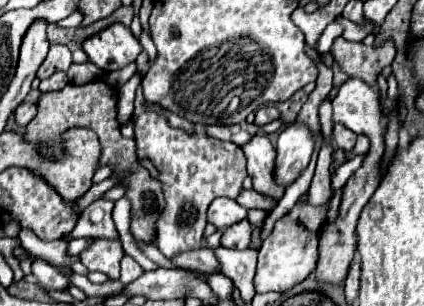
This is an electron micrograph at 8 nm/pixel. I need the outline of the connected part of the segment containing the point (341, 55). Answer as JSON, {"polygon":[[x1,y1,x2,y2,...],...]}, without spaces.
{"polygon":[[339,36,331,46,331,54,347,76,361,78,365,84,373,86,377,84,381,70,385,66,391,66,397,50,391,38,381,42,379,46,367,46,363,42,349,42]]}

